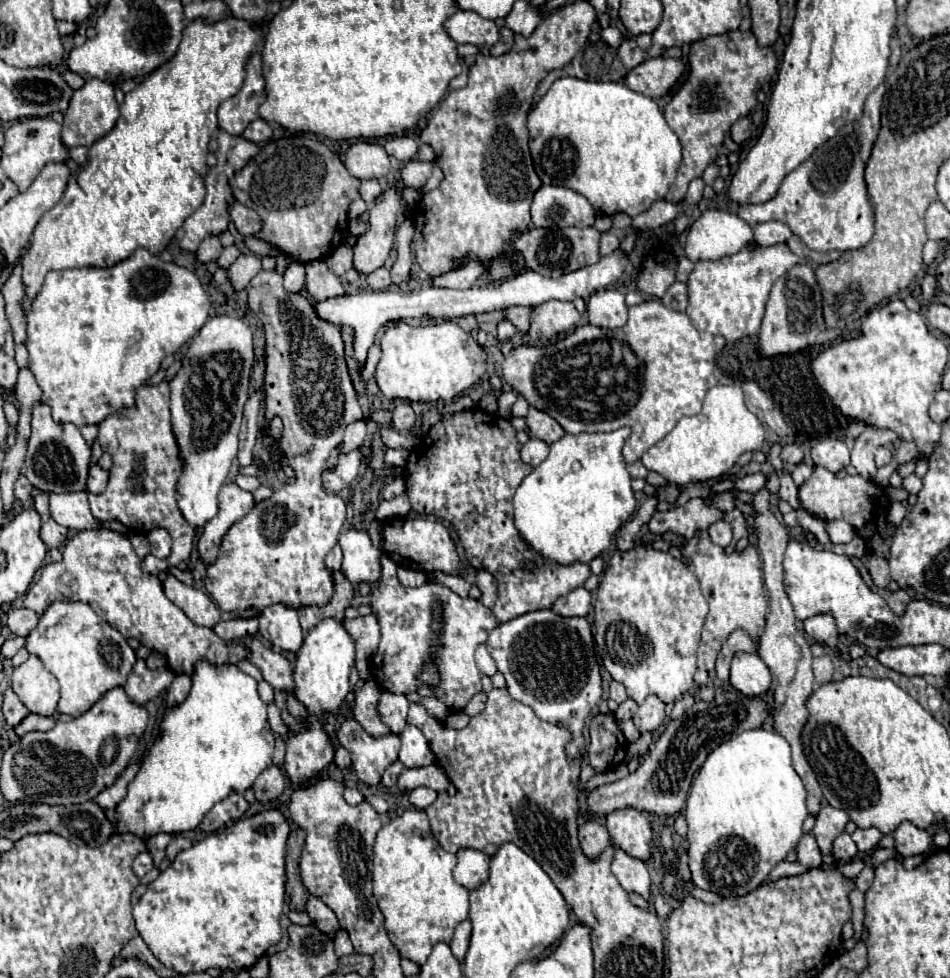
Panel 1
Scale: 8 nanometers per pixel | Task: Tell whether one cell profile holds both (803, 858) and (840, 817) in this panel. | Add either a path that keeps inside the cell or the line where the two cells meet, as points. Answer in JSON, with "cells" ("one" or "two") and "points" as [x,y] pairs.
{"cells":"two","points":[[810,832],[815,837],[818,847],[821,849],[822,855]]}

